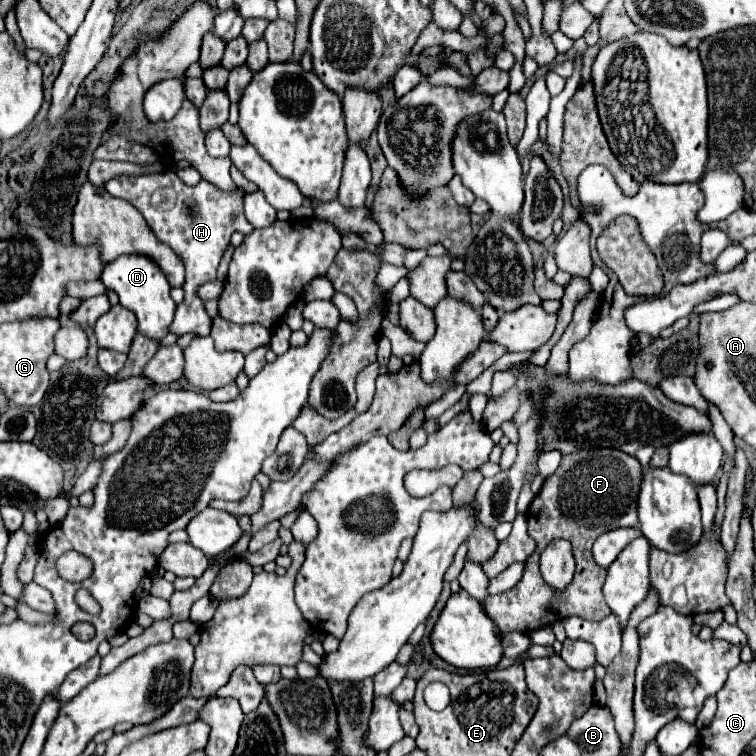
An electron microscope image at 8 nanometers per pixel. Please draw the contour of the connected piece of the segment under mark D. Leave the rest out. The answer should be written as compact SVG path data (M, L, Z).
M123 254L105 266L101 280L107 288L113 288L113 292L119 296L119 302L125 308L135 312L139 320L139 332L143 332L153 340L161 340L169 332L169 324L173 322L177 306L169 296L171 286L163 270L157 266L157 262L153 262L149 256L143 254Z

